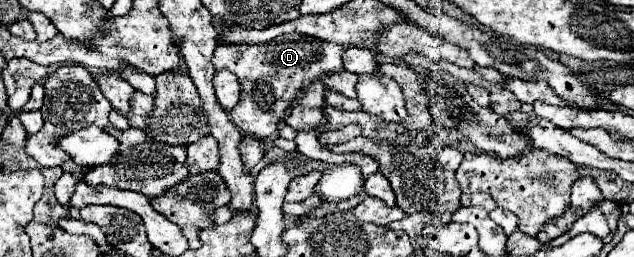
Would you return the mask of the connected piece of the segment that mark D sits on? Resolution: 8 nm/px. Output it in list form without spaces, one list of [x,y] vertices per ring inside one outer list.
[[[285,33],[269,43],[245,45],[245,43],[219,43],[213,55],[215,69],[229,69],[237,75],[241,85],[241,99],[231,111],[233,123],[249,135],[259,139],[277,133],[281,119],[287,115],[291,105],[301,95],[301,89],[319,81],[327,73],[343,71],[341,55],[347,47],[327,43],[321,39],[311,39],[301,33]]]

